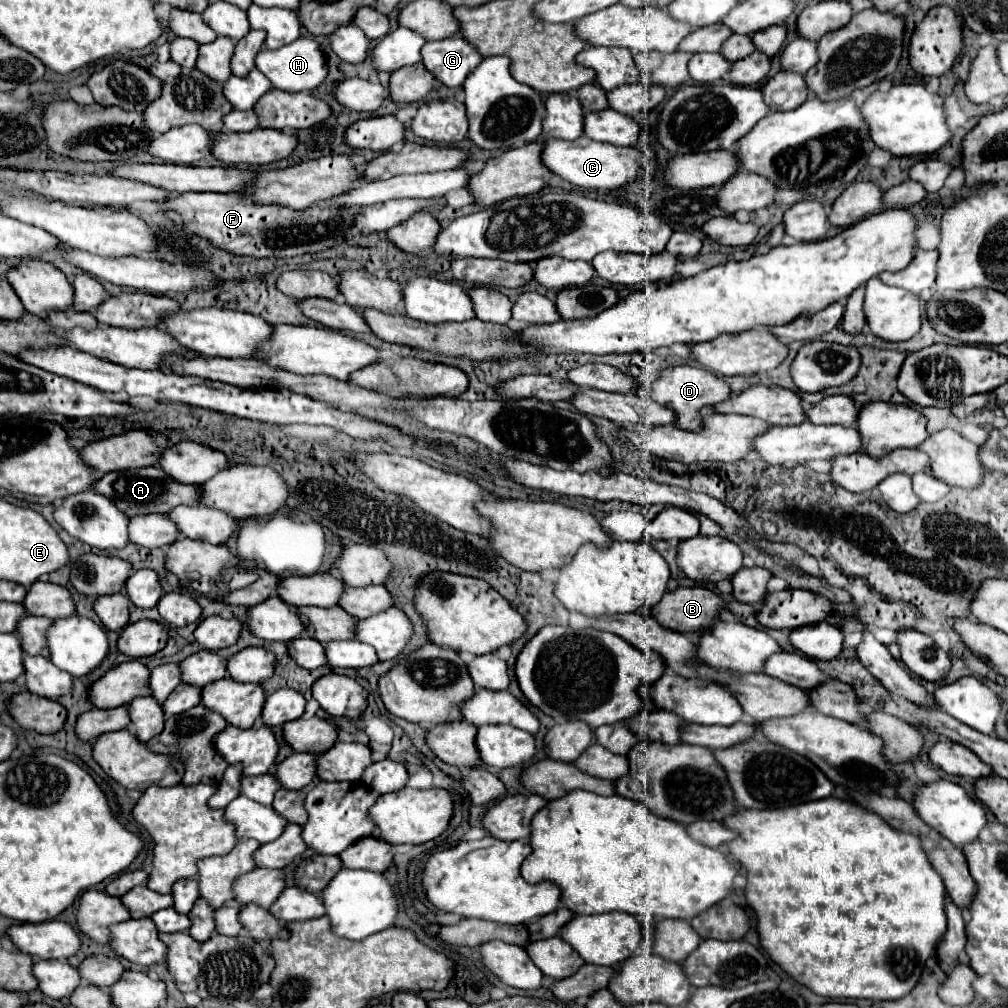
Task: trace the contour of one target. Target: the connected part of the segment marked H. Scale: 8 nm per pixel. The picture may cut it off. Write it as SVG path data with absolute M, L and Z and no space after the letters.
M297 38L295 42L277 48L261 50L255 58L255 66L273 82L273 88L285 92L309 92L315 90L327 78L327 60L321 52L321 44L313 38Z

